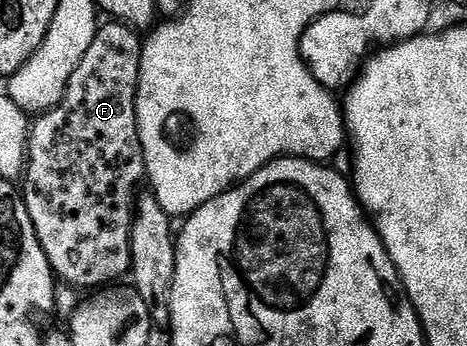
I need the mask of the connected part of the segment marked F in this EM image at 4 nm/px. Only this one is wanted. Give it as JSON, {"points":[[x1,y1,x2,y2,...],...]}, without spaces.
{"points":[[119,22,97,27,90,50,70,74,64,97,48,112,41,112,28,129,28,151,22,173,24,205,34,222,42,250,61,285,73,290,99,290,115,285,131,269,131,226,136,214,140,183,146,180,140,122,136,114,136,91,140,85,142,36]]}

